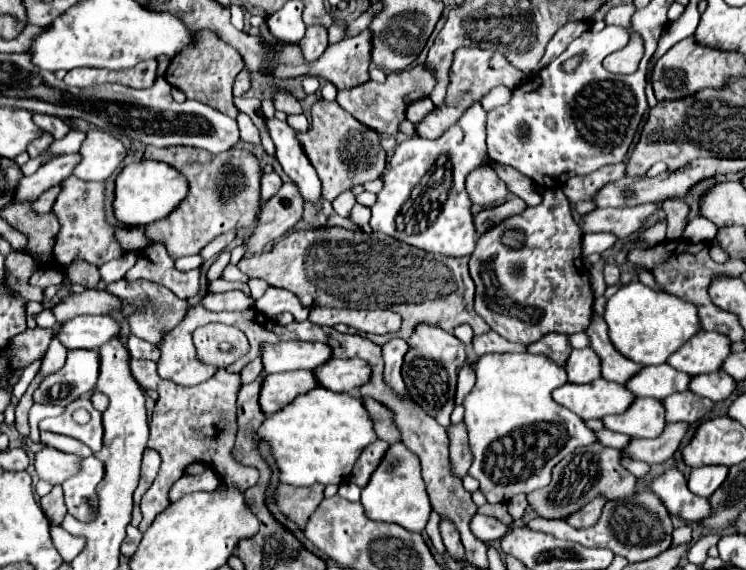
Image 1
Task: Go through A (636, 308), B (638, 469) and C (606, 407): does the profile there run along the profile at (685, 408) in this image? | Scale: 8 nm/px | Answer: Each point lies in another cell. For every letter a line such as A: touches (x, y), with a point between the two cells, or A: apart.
A: apart
B: apart
C: apart

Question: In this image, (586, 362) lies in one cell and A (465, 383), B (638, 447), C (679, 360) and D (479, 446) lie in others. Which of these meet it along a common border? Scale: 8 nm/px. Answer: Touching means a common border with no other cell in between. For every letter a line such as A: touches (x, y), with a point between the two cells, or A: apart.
A: apart
B: apart
C: apart
D: touches (566, 374)

